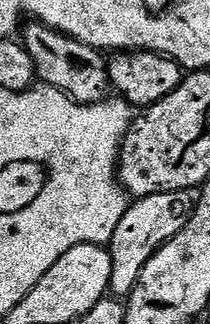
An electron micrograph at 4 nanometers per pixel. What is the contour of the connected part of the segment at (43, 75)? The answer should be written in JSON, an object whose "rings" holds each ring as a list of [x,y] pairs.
{"rings":[[[31,23],[21,33],[21,40],[35,65],[35,76],[44,85],[60,89],[66,97],[71,97],[78,105],[92,105],[104,100],[109,93],[107,64],[102,52],[77,39],[58,33],[47,25]]]}

